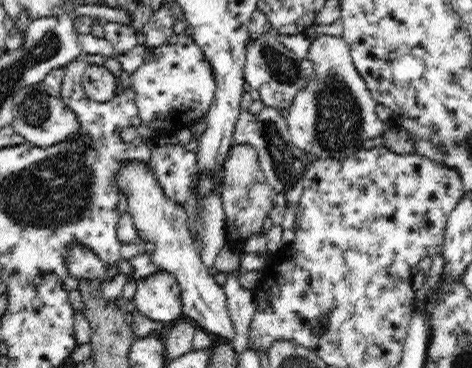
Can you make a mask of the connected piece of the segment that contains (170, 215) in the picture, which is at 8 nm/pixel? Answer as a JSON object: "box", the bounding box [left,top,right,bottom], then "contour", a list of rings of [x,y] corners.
{"box":[119,162,235,343],"contour":[[[125,162],[121,166],[119,187],[121,192],[128,194],[128,212],[143,236],[142,244],[151,240],[156,245],[151,259],[157,263],[159,270],[170,272],[178,280],[182,294],[182,314],[192,320],[195,327],[232,343],[235,340],[235,325],[227,307],[224,288],[215,282],[214,276],[201,260],[199,250],[193,245],[184,207],[163,195],[163,189],[151,170],[145,169],[141,163]]]}

